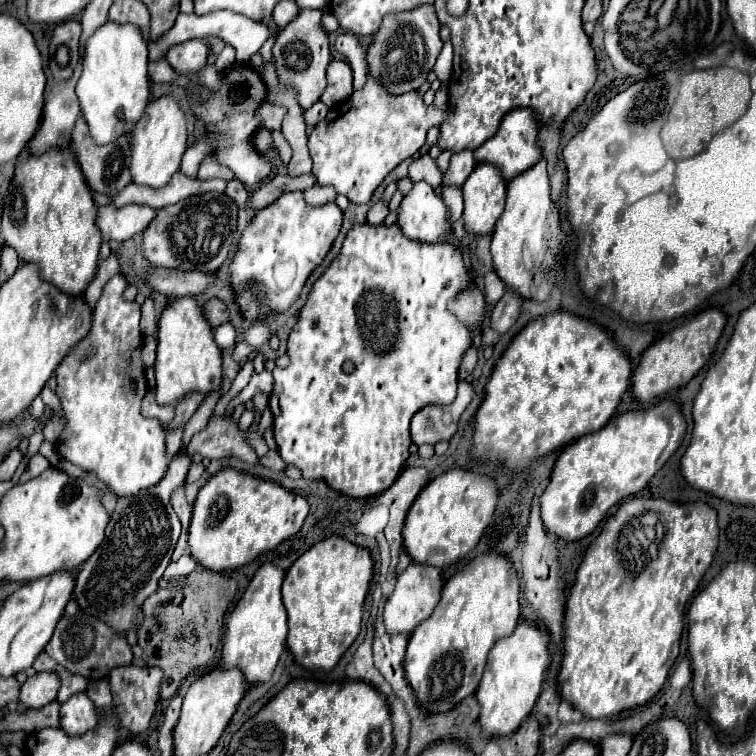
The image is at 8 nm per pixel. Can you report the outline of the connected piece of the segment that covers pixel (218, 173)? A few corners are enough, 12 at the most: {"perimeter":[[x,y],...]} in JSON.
{"perimeter":[[206,158],[200,164],[200,180],[234,178],[229,168],[216,158]]}

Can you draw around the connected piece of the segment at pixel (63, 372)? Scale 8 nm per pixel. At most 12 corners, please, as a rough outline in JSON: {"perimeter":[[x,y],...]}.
{"perimeter":[[122,274],[56,368],[58,454],[132,496],[166,476]]}

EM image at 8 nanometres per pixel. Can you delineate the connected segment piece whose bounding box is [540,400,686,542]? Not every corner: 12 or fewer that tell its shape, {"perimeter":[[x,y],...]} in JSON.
{"perimeter":[[662,400],[566,446],[540,498],[548,532],[592,534],[680,448]]}

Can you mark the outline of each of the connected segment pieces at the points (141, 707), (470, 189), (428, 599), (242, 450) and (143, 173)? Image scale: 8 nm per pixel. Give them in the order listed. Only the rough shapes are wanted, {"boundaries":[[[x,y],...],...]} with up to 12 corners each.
{"boundaries":[[[162,670],[110,672],[120,724],[140,734],[158,702]],[[476,164],[462,186],[464,226],[492,234],[506,180]],[[412,562],[384,606],[388,634],[412,634],[440,600],[440,568]],[[212,416],[186,452],[258,464],[232,416]],[[172,96],[148,102],[132,130],[132,180],[162,188],[186,152]]]}

